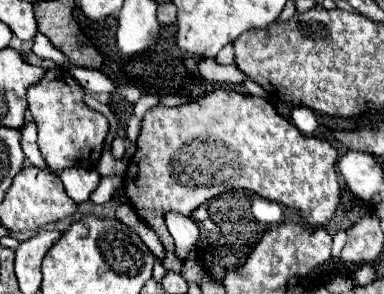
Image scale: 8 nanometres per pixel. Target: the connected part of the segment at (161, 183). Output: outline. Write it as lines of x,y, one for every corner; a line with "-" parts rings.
214,90
198,102
164,108
154,106
142,118
142,130
138,136
138,150
132,158
127,174
124,174
124,192
130,200
136,214
154,230
164,246
164,268
168,272
182,272
184,260
174,252
174,238
170,236
164,218
168,212
180,212
190,216
198,206
202,206
208,198
218,196
228,190
252,190
262,198
276,200
284,206
292,206
302,212
302,218
320,226
334,216
334,210
340,202
340,186
336,176
336,160
338,152
328,140
320,140
314,136
304,136
288,120
284,120
266,100
244,96
234,90

